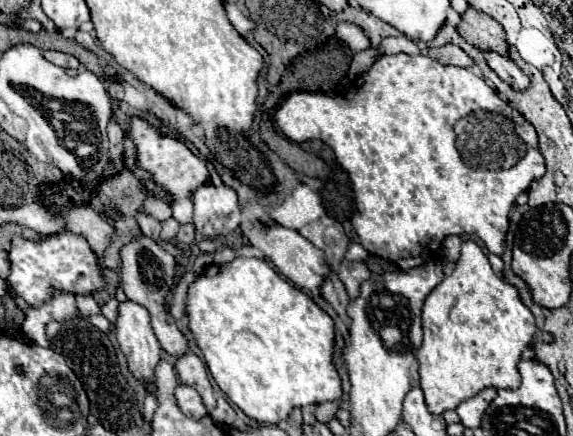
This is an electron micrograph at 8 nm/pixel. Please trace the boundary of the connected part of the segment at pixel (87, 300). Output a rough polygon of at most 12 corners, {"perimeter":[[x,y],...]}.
{"perimeter":[[78,295],[78,313],[84,319],[102,315],[92,295]]}

